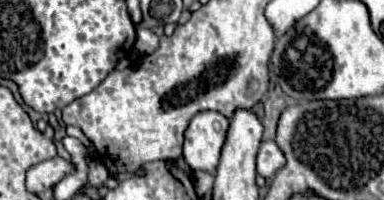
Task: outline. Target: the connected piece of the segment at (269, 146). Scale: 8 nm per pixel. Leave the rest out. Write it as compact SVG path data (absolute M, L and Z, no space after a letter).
M273 140L261 142L259 154L257 154L257 174L269 180L283 164L285 164L285 156L279 150L279 146Z

